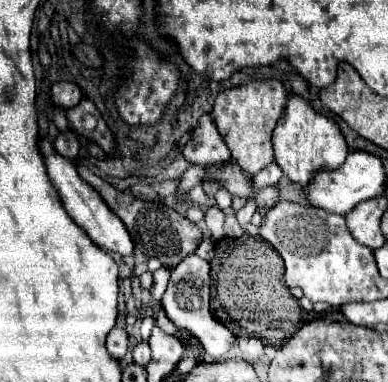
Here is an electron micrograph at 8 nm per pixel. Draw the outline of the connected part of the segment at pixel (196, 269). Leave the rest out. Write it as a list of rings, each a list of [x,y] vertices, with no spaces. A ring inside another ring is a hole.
[[[189,255],[171,273],[171,281],[169,281],[169,287],[161,299],[161,307],[167,313],[167,317],[175,323],[175,327],[191,331],[191,335],[199,339],[203,349],[211,357],[219,359],[219,357],[225,357],[227,351],[233,347],[235,337],[227,327],[223,327],[221,323],[217,323],[213,319],[213,315],[209,311],[209,285],[211,285],[209,263],[199,259],[197,255]]]

